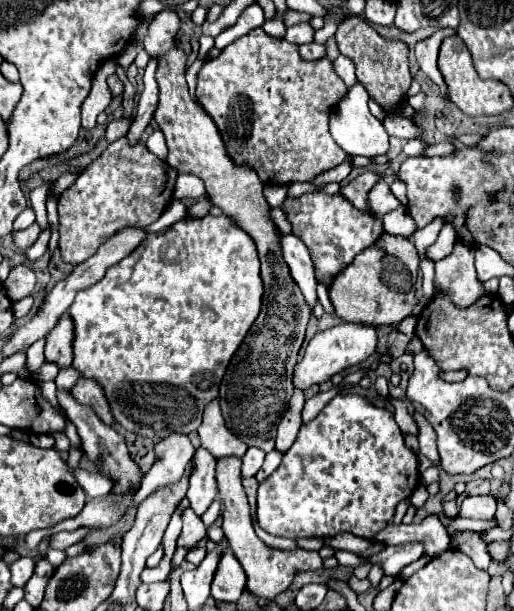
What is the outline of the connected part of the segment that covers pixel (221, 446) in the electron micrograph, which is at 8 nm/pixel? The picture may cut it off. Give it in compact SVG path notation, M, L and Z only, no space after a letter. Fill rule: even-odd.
M212 400L206 410L204 410L204 418L202 424L198 428L198 436L200 442L206 450L210 450L216 458L224 458L224 456L238 456L242 458L248 450L246 444L242 444L228 428L226 422L222 418L220 412L220 404L218 400Z

